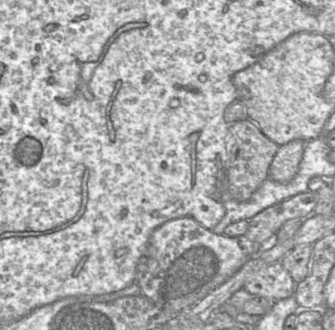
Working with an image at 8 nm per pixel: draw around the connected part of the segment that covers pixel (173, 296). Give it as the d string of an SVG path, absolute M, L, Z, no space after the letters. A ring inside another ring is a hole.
M307 191L275 204L249 220L247 232L239 237L217 235L191 217L169 220L151 234L138 263L135 282L141 295L170 311L184 311L217 289L249 260L276 243L276 233L288 220L305 218L318 201L318 193Z

